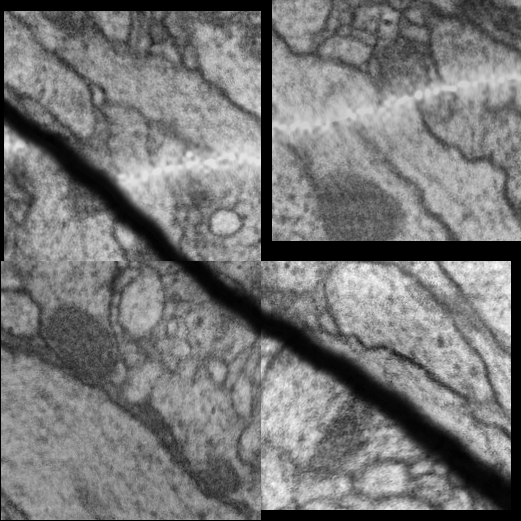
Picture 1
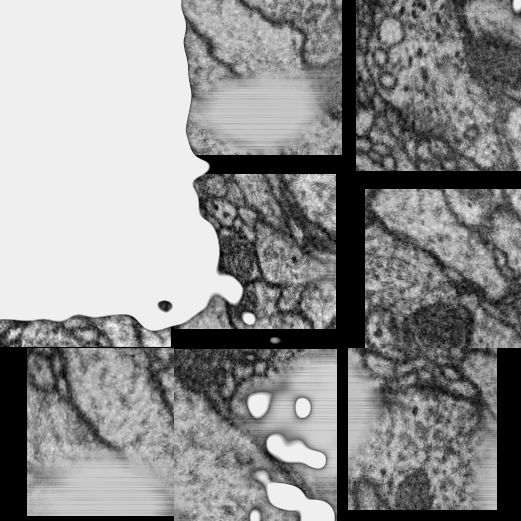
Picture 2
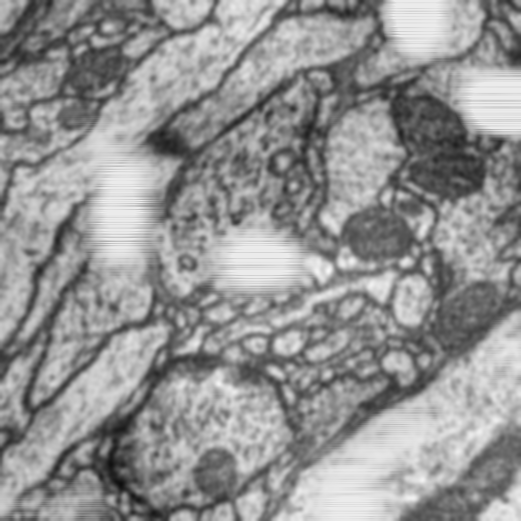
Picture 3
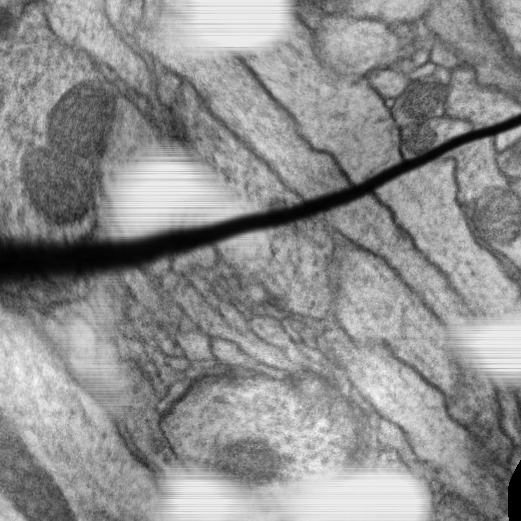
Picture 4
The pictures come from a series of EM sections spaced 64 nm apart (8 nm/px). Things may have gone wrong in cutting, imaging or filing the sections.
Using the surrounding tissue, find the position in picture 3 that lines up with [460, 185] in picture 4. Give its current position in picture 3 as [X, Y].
[4, 185]

